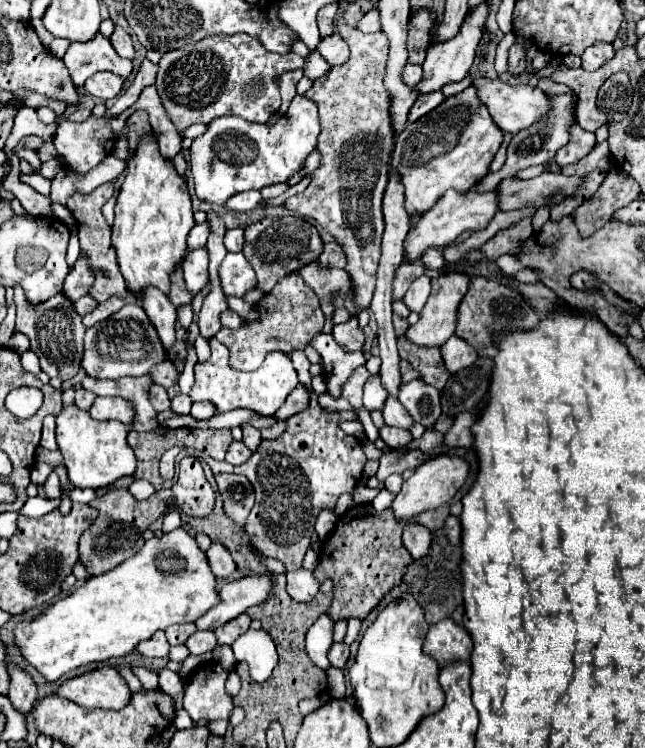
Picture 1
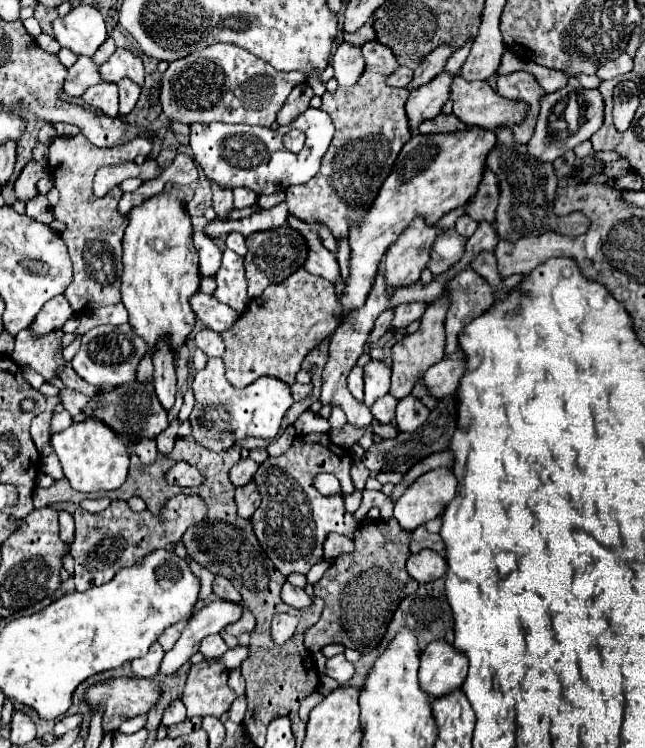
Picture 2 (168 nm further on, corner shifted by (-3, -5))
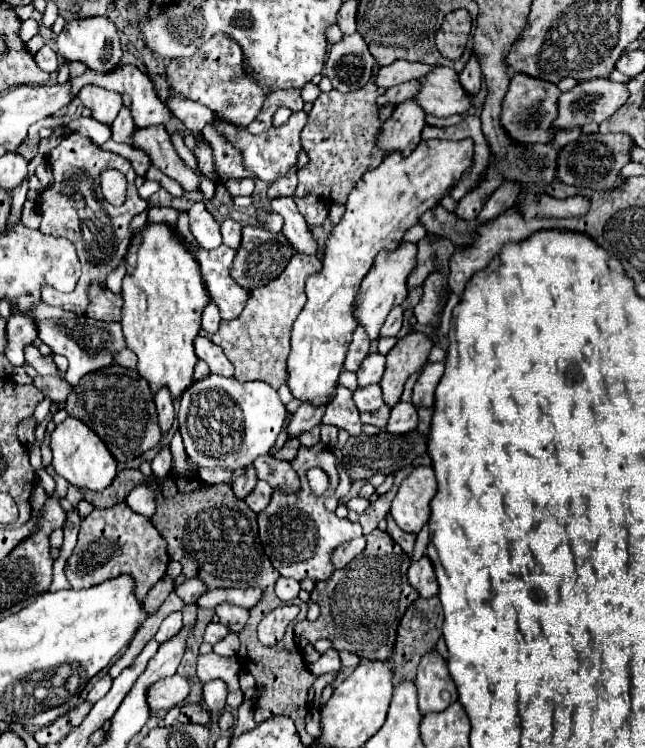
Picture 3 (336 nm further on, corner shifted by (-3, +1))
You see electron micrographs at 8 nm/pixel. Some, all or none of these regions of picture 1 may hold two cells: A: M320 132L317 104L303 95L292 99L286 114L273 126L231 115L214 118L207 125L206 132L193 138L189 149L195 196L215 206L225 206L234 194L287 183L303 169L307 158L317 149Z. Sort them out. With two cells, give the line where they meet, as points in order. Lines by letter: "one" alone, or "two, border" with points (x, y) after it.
A: one

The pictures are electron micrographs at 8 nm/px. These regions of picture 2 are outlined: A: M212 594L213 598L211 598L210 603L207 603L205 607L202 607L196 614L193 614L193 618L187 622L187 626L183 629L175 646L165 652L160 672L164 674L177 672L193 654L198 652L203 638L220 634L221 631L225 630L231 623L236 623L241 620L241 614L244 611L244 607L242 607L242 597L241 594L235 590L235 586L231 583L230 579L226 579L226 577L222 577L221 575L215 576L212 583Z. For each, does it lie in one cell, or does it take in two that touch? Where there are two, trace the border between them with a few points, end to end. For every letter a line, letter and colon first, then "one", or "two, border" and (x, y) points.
A: two, border (213, 597), (217, 595), (241, 604)

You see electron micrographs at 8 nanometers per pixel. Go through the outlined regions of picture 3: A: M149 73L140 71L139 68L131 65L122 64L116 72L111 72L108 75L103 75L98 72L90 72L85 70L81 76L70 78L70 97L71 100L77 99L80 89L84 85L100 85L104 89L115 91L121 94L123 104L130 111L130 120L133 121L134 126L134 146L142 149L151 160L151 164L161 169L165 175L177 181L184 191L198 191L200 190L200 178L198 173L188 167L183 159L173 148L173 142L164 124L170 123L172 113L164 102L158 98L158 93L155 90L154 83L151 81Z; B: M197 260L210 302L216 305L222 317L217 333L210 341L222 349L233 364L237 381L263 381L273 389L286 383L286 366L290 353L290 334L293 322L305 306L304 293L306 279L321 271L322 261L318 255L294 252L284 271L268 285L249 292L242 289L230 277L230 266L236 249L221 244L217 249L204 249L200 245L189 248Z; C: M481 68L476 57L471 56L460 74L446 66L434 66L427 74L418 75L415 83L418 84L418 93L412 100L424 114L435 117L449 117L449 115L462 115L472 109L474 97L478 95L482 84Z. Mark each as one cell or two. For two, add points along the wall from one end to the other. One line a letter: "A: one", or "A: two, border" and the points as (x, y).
A: two, border (163, 124), (148, 127), (134, 128)
B: two, border (250, 292), (242, 311), (235, 318), (222, 320)
C: two, border (459, 74), (460, 86), (472, 98)

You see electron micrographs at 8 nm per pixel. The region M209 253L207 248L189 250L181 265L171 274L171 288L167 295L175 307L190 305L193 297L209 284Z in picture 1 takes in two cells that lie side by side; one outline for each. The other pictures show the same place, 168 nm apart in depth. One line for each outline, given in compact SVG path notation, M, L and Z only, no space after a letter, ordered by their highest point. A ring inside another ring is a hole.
M207 248L189 250L181 261L185 284L193 297L209 284L209 263Z
M177 265L177 270L171 274L171 288L167 296L175 307L187 306L193 301L193 295L187 290L181 265Z

